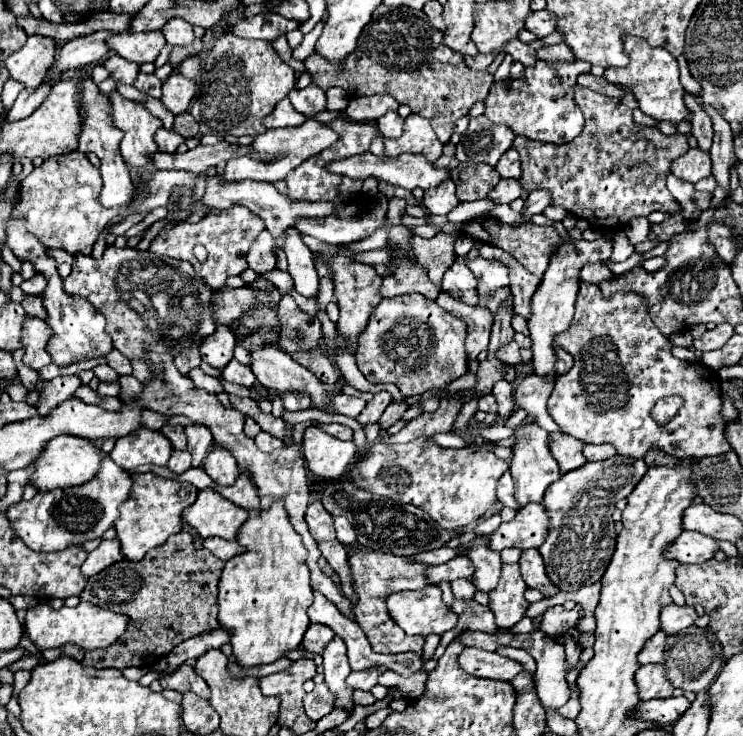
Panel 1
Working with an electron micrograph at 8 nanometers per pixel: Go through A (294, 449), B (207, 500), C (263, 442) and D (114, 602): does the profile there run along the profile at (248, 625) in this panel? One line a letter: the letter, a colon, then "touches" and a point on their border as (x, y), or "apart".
A: touches (298, 534)
B: touches (242, 525)
C: apart
D: touches (217, 595)

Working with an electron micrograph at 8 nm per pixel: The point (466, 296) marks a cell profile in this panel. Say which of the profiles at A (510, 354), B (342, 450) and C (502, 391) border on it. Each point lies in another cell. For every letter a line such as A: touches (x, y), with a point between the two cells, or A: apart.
A: apart
B: apart
C: apart

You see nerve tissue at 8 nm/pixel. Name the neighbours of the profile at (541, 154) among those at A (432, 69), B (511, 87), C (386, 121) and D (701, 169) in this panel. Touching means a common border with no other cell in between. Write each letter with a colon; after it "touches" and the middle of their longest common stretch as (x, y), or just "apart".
A: apart
B: touches (561, 142)
C: apart
D: touches (677, 158)

